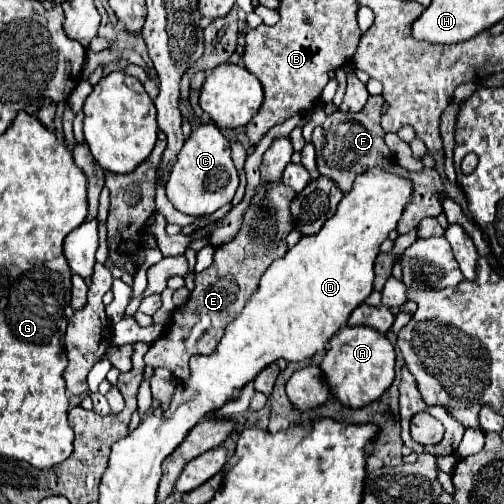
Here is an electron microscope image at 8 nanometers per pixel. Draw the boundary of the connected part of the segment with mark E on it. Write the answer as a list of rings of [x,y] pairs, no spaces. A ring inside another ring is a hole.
[[[284,184],[258,186],[258,194],[252,200],[250,210],[246,212],[238,236],[232,242],[218,246],[212,266],[194,276],[196,286],[190,294],[190,300],[182,308],[176,308],[176,316],[172,316],[166,334],[150,344],[150,350],[144,356],[146,366],[166,368],[180,382],[188,382],[190,356],[212,354],[212,350],[216,350],[228,322],[236,320],[236,314],[240,314],[244,302],[248,302],[248,298],[256,292],[258,280],[264,270],[276,258],[282,258],[286,254],[286,236],[292,232],[290,202],[294,196],[296,192]],[[194,326],[200,326],[200,330],[192,332]]]

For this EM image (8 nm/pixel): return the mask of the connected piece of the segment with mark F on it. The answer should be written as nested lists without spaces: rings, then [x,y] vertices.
[[[370,96],[366,106],[356,114],[342,114],[334,112],[326,118],[324,124],[316,126],[312,132],[312,144],[316,144],[316,160],[318,160],[318,172],[322,176],[328,176],[336,180],[336,184],[348,192],[354,178],[370,168],[376,166],[390,166],[394,164],[392,154],[384,142],[384,130],[380,126],[380,108],[384,98],[382,96]]]

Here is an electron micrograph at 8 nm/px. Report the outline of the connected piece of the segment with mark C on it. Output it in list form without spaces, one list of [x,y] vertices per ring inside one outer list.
[[[214,124],[198,126],[190,138],[186,140],[184,148],[178,154],[178,162],[172,168],[172,174],[166,184],[166,194],[174,208],[184,214],[204,216],[212,214],[224,204],[228,204],[238,188],[238,172],[230,158],[230,142]]]

